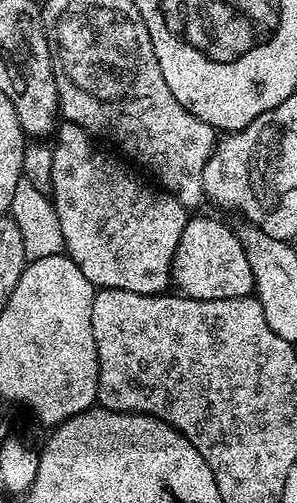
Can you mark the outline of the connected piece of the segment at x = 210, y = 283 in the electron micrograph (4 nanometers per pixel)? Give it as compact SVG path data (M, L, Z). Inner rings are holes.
M194 215L185 223L183 238L175 250L171 284L180 295L196 300L243 298L255 292L251 262L247 262L247 254L236 231L228 228L223 221L212 220L209 216Z

